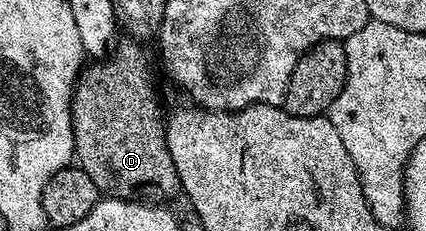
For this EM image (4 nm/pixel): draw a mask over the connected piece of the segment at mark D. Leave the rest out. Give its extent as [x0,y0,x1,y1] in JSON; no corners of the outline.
[72,36,181,203]

